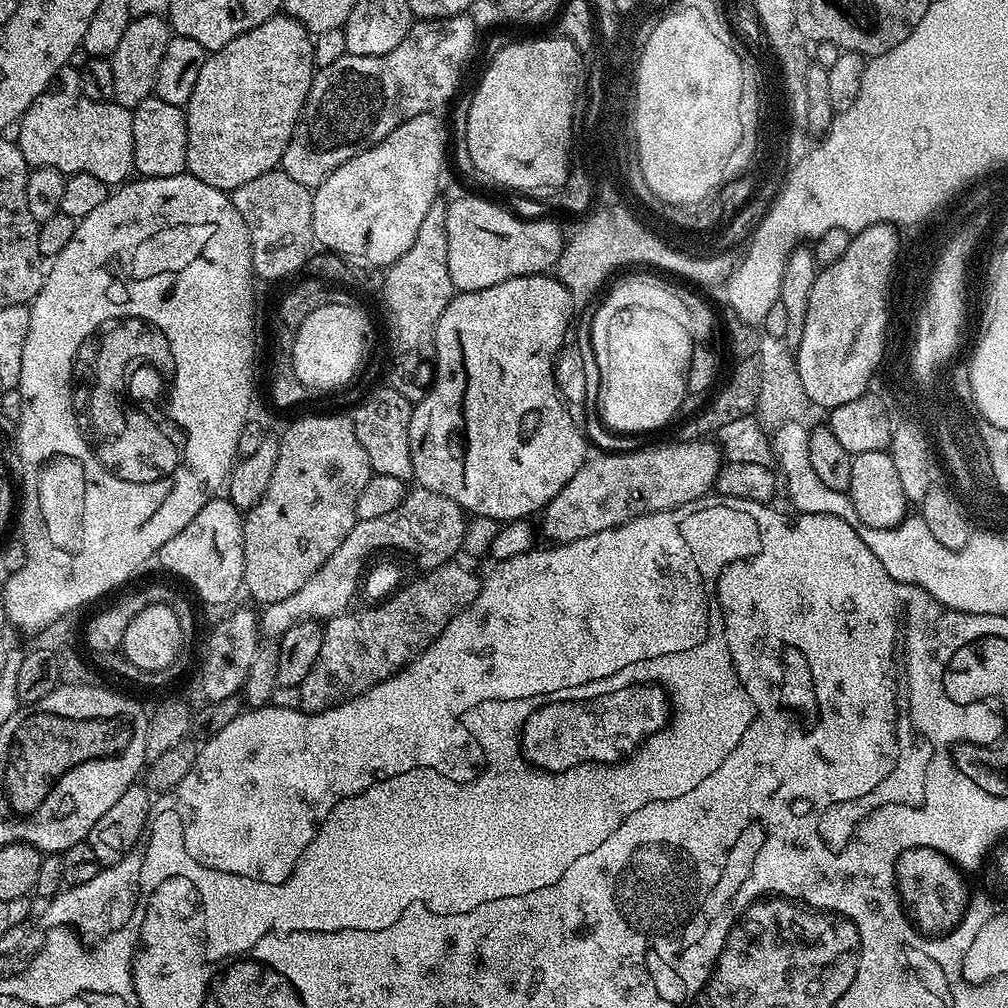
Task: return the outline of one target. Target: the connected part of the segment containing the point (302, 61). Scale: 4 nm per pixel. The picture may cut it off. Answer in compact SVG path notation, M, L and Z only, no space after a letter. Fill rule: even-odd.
M277 14L270 17L266 22L254 26L254 30L246 30L246 34L238 34L238 38L226 42L226 46L222 46L205 59L202 66L202 74L198 74L198 82L194 82L194 94L190 94L190 98L188 99L190 119L188 122L186 162L188 163L187 171L191 176L198 178L202 182L206 182L206 186L221 188L222 191L231 194L235 188L242 186L242 182L251 182L252 179L258 178L258 174L266 174L273 171L279 165L282 154L292 137L294 126L300 121L300 111L304 108L308 91L312 85L314 69L317 67L312 42L313 37L310 35L308 29L300 25L295 18L287 14Z

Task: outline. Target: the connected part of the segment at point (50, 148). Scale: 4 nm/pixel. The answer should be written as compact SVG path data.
M64 67L18 121L18 143L32 168L56 168L65 174L94 174L109 186L119 186L134 172L132 109L115 102L91 100L82 94L80 73Z

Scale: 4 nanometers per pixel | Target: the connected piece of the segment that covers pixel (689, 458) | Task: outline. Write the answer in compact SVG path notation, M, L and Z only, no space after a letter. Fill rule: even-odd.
M708 438L680 440L676 444L660 444L657 448L641 446L635 452L613 452L585 459L578 474L574 474L574 478L570 478L570 482L566 482L562 490L558 490L558 494L542 513L548 532L553 536L551 539L565 544L578 538L590 538L590 534L602 534L602 530L617 528L639 516L665 512L701 500L713 491L716 476L722 467L721 449L715 443L712 445L712 442Z

